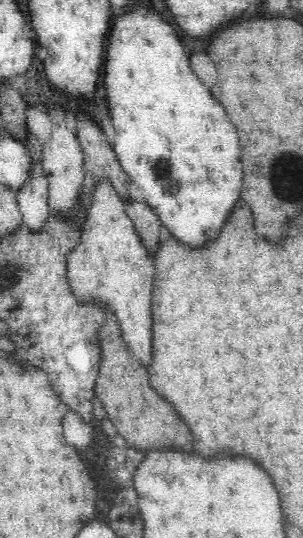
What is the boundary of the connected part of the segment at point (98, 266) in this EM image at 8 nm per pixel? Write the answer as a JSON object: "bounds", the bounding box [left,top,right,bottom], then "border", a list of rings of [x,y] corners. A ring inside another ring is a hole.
{"bounds":[66,177,154,367],"border":[[[102,177],[90,197],[89,209],[78,242],[66,255],[66,278],[77,298],[99,300],[119,318],[123,340],[145,367],[151,361],[151,293],[153,293],[154,262],[137,228],[125,212],[125,204],[113,182]]]}

